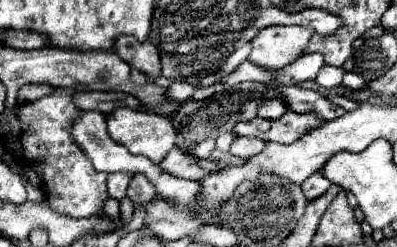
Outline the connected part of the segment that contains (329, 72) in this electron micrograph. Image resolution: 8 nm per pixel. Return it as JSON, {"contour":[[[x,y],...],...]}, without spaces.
{"contour":[[[324,65],[314,83],[320,85],[320,87],[326,87],[326,89],[332,89],[332,87],[340,87],[342,85],[342,77],[344,77],[344,67],[332,67],[332,65]]]}

